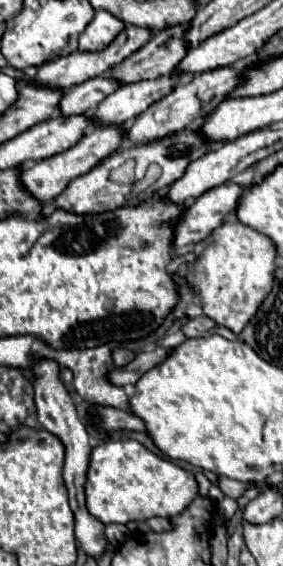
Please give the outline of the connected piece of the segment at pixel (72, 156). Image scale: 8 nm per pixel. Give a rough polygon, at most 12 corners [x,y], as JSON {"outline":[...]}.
{"outline":[[92,126],[76,146],[24,168],[24,190],[52,202],[124,140]]}

